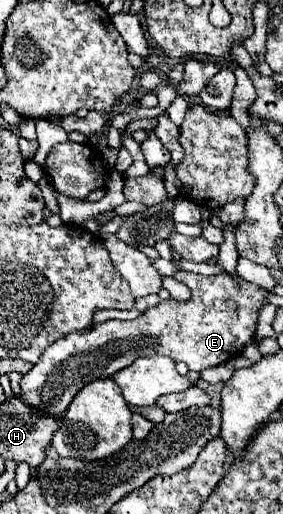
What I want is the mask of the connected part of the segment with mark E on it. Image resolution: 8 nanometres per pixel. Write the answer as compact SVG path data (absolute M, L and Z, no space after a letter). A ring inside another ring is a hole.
M177 272L175 280L183 282L185 286L191 288L191 300L189 302L177 302L177 300L167 300L161 302L149 310L143 312L143 316L135 320L107 320L103 324L93 324L85 332L73 332L55 344L51 344L43 354L41 360L21 376L19 388L21 392L17 394L29 408L39 410L43 414L49 414L53 418L61 418L67 406L71 404L73 396L89 382L113 376L115 372L123 370L125 366L133 364L141 356L149 354L165 354L173 358L175 362L185 362L189 370L205 370L213 368L219 364L225 364L227 360L239 356L243 346L253 338L255 328L257 328L257 318L259 318L259 308L263 306L263 300L267 292L259 288L257 284L247 284L243 278L235 276L231 278L229 274L219 274L219 276L201 276L193 272Z

